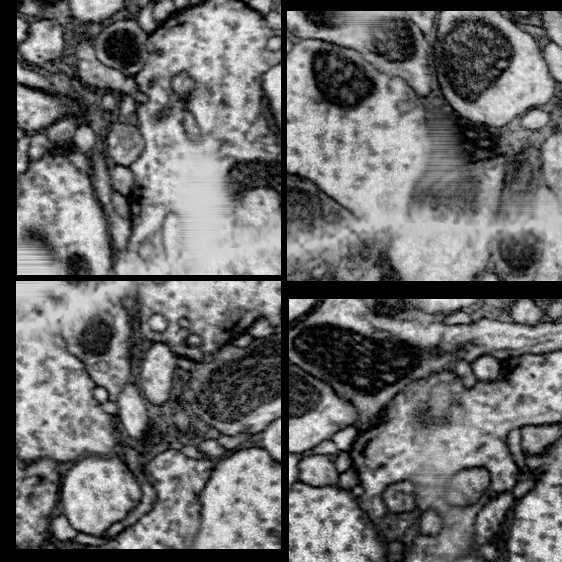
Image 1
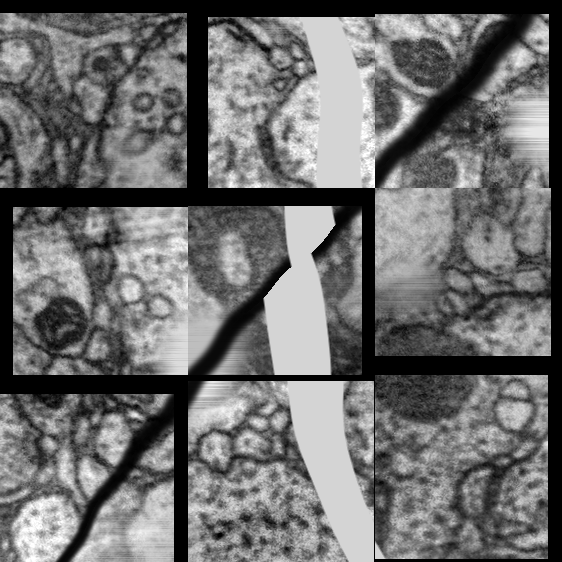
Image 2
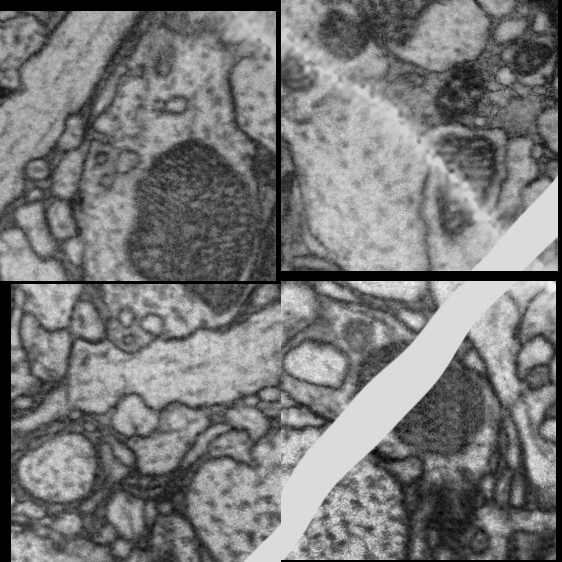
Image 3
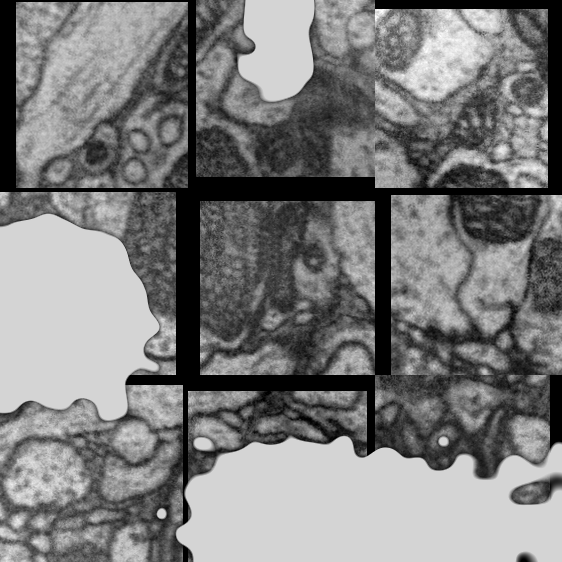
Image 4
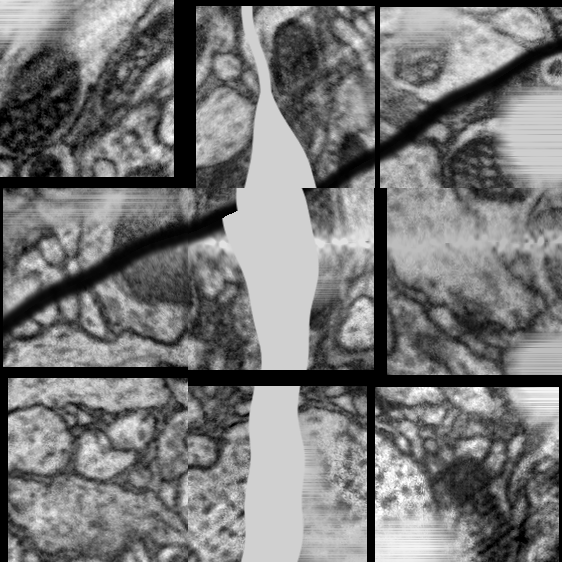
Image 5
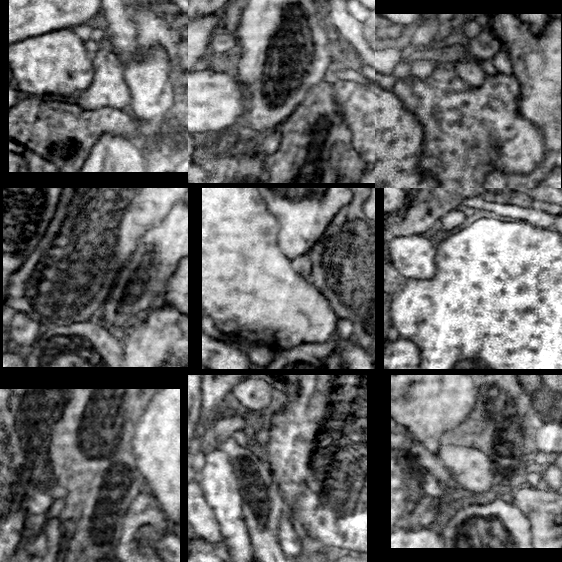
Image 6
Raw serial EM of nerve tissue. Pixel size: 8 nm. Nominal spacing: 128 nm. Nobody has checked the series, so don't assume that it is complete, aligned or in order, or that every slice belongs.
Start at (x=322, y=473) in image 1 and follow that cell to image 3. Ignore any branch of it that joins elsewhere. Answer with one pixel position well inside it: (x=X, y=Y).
(x=253, y=420)

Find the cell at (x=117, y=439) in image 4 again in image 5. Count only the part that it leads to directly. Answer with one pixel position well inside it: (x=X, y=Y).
(x=135, y=432)

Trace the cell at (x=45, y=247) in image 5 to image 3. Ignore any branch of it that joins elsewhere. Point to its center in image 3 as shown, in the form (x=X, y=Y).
(x=59, y=216)

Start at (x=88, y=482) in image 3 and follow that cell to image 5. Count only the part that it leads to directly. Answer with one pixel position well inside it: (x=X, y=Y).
(x=35, y=440)

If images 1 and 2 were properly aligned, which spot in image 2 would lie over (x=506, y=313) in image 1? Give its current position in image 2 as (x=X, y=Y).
(x=489, y=263)

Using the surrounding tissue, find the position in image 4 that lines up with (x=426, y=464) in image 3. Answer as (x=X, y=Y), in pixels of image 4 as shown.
(x=395, y=429)

